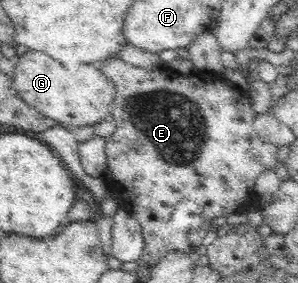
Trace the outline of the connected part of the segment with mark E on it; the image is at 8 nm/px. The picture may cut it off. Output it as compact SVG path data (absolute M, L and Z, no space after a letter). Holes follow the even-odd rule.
M114 58L102 61L98 68L115 89L109 118L114 122L116 131L106 138L104 173L126 193L120 197L128 203L134 220L140 224L144 261L154 265L170 252L190 254L197 251L204 232L180 236L169 223L172 207L184 199L193 199L204 209L203 221L207 227L216 217L241 214L240 210L248 198L257 201L253 189L259 175L268 169L275 169L278 161L278 147L266 143L252 127L256 112L249 93L231 88L220 73L202 71L187 76L168 69L145 70ZM134 141L142 148L132 148Z

